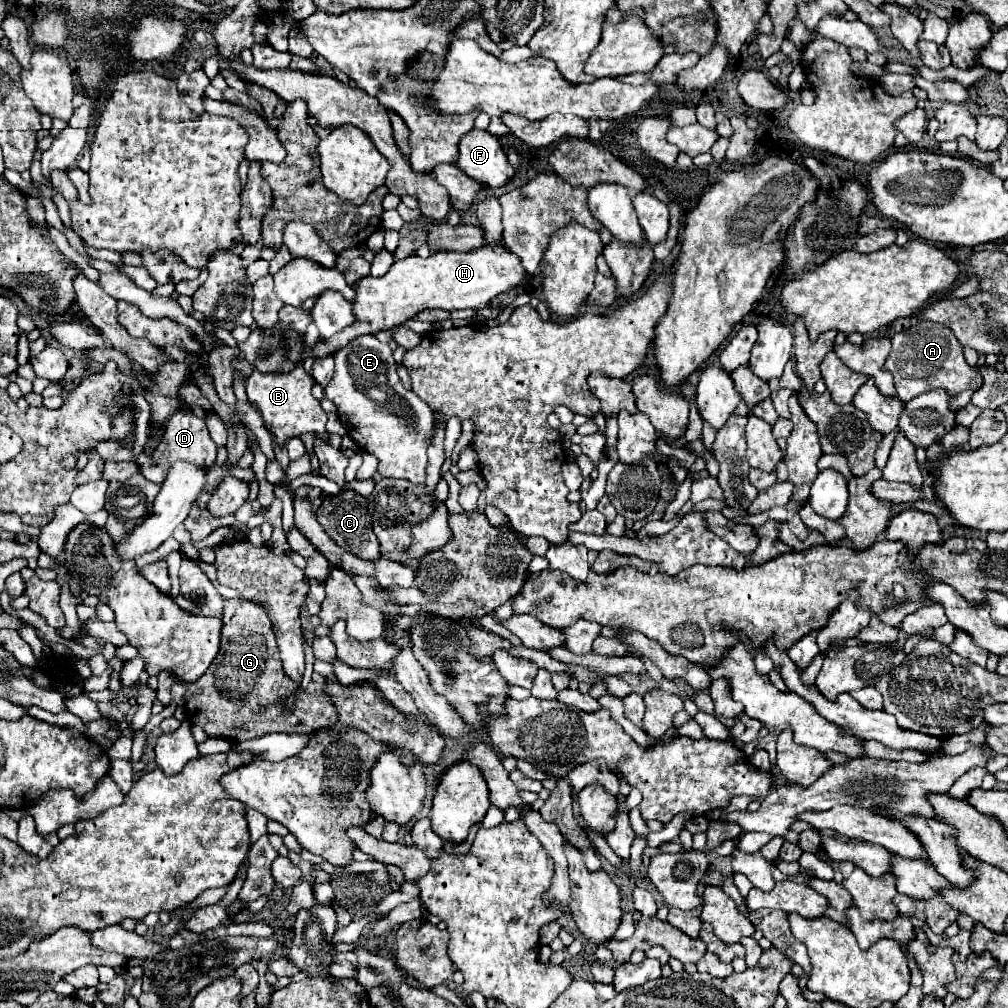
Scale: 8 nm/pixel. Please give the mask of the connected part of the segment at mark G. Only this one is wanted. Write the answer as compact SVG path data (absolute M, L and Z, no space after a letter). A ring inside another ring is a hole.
M238 598L226 600L222 622L220 654L198 682L188 684L184 696L190 722L198 724L208 736L222 736L232 742L258 738L270 732L310 734L318 728L332 728L338 722L336 706L324 692L326 678L322 674L314 672L310 686L302 692L298 684L284 676L272 622L262 605ZM292 692L298 694L296 704L282 706L280 698Z

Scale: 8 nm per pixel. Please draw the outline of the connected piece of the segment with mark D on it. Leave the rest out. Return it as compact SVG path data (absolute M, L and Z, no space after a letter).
M180 408L178 412L172 414L172 418L164 426L164 436L160 438L160 444L152 452L154 462L170 462L174 464L176 460L188 460L194 464L202 466L212 466L216 460L216 446L214 440L210 438L210 432L206 430L204 418L196 416L190 408Z

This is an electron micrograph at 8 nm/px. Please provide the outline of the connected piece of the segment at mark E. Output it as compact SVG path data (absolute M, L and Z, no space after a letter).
M364 334L362 338L354 338L350 346L336 350L334 362L336 362L336 372L330 384L326 386L326 396L338 406L338 416L346 432L362 450L378 458L378 474L382 478L406 478L410 482L424 482L428 466L426 448L434 430L434 412L416 394L404 388L404 384L398 378L390 346L382 344L374 334Z

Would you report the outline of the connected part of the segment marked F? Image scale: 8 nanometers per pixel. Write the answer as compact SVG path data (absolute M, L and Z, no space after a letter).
M472 128L462 136L454 166L470 178L494 188L504 186L514 176L498 138L480 128Z

